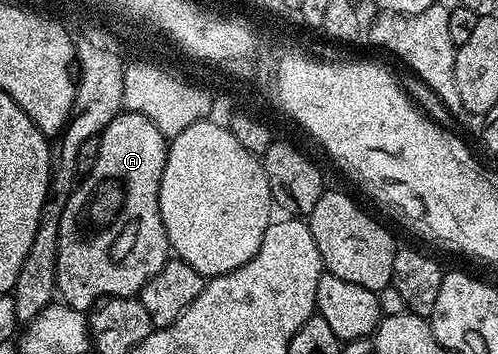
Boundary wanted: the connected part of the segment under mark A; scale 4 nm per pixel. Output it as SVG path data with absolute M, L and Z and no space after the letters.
M123 111L115 119L111 119L111 123L107 123L107 127L102 131L99 138L99 155L94 157L93 164L88 166L86 173L89 174L86 177L84 174L80 178L77 188L73 190L71 199L67 199L67 207L63 207L63 215L59 223L57 293L64 304L71 306L73 309L88 311L98 301L107 297L131 297L140 294L142 287L147 283L147 279L151 279L151 275L155 275L155 271L159 271L159 267L163 267L163 263L170 260L171 250L167 239L167 231L163 227L163 215L159 211L159 187L163 179L166 152L167 138L161 134L159 127L155 127L155 123L151 123L151 119L147 119L143 115Z

